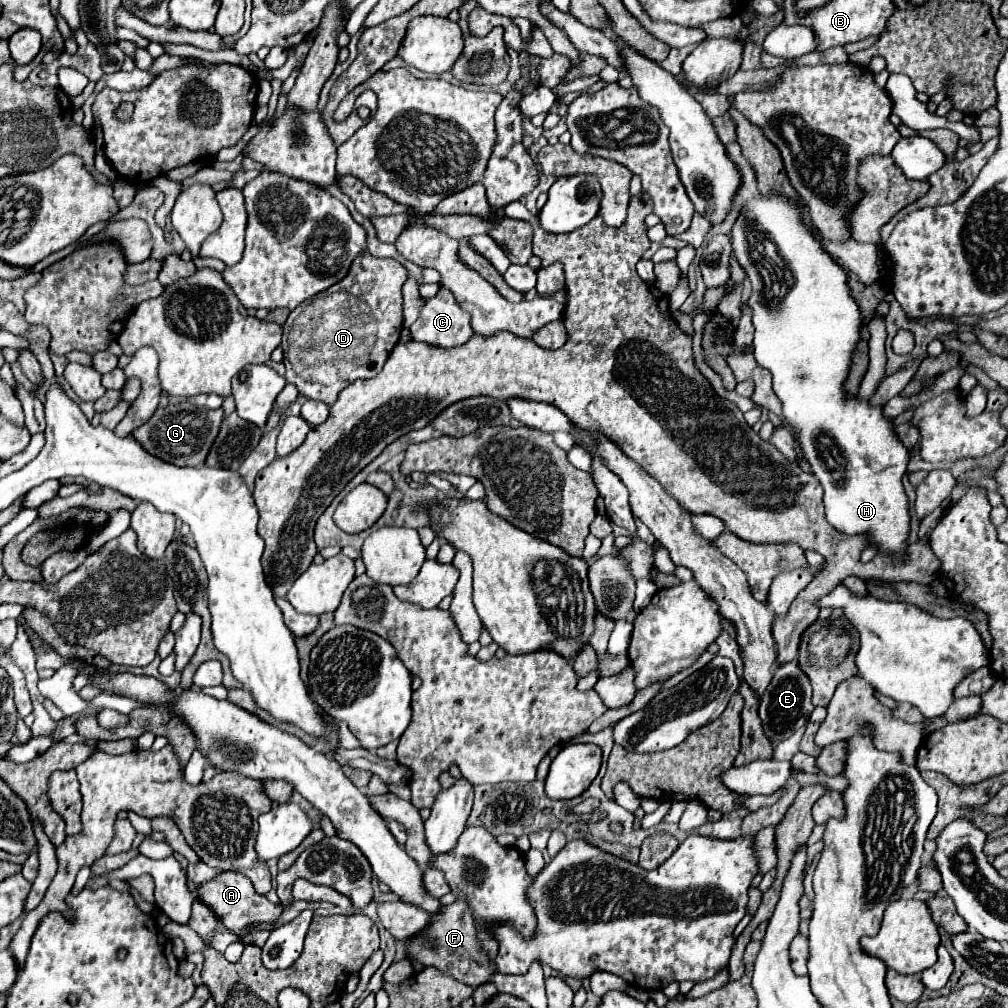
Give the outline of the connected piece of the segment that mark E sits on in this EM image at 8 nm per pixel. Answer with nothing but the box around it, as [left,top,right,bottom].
[759,660,813,742]

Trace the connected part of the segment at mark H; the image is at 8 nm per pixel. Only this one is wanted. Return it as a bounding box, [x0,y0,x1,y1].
[731,196,909,554]

